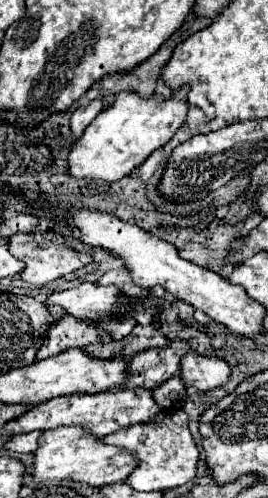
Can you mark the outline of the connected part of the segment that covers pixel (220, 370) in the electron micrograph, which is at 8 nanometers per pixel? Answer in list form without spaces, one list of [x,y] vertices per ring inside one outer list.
[[[188,353],[182,357],[180,377],[186,385],[194,385],[200,391],[212,391],[222,387],[230,379],[230,365],[218,357],[204,357]]]

